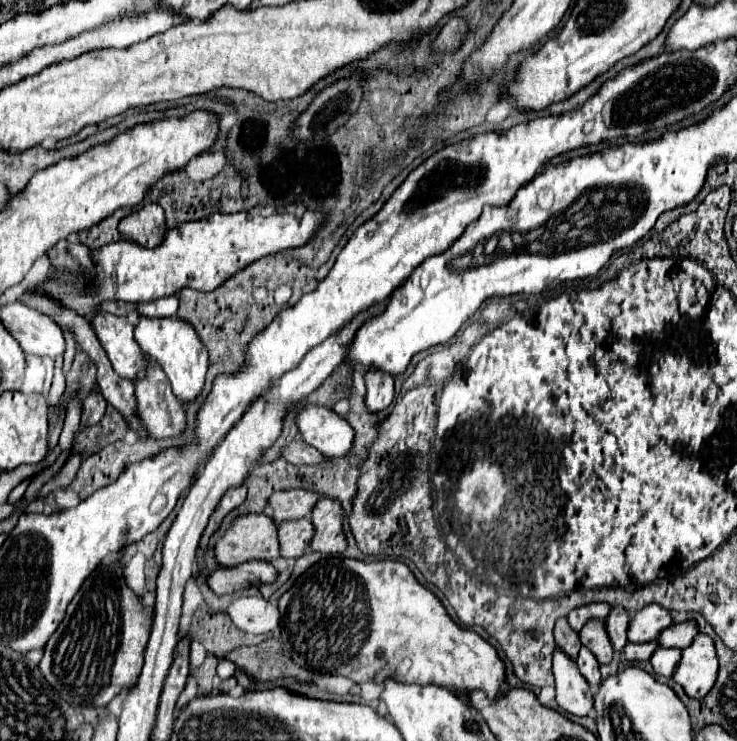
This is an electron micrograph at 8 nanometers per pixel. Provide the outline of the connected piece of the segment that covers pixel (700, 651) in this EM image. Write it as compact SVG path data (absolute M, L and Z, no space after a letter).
M698 634L694 642L682 650L682 658L672 674L690 698L702 698L710 692L718 672L714 642L706 634Z

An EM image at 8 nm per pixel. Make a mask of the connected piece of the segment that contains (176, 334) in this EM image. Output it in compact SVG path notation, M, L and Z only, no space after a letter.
M142 316L134 334L142 352L152 360L156 360L164 370L164 374L168 376L168 382L176 398L182 400L184 404L192 404L204 388L206 370L208 370L208 352L200 342L198 334L194 332L194 328L184 320L172 320L172 318L154 320L154 318Z

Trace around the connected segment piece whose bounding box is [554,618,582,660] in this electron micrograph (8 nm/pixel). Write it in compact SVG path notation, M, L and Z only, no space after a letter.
M560 618L556 628L554 628L554 638L556 638L556 646L562 648L562 652L566 652L566 656L570 656L572 660L576 660L578 650L580 650L580 638L578 634L570 628L566 618Z

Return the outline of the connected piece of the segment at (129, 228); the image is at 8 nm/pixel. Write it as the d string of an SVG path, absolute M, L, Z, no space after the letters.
M146 204L140 210L124 216L118 224L122 236L138 242L140 246L154 248L164 240L166 222L160 204Z

